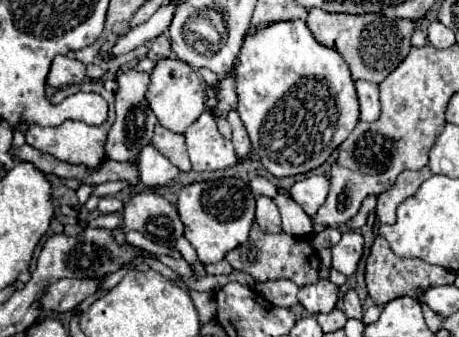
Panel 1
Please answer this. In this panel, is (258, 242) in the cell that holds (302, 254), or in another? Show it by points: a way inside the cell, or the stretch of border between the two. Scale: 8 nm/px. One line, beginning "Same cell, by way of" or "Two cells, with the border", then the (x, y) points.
Same cell, by way of (293, 260)

